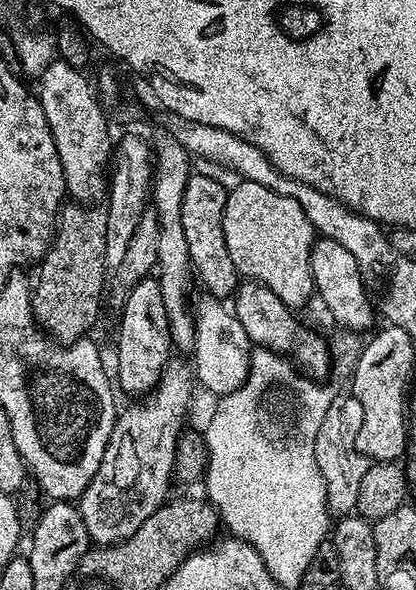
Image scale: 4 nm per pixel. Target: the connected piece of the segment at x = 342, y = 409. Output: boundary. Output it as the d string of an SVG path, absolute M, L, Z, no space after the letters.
M338 392L331 407L327 407L327 419L323 419L323 427L319 427L319 439L315 439L315 461L319 463L319 471L325 480L327 503L333 515L349 515L356 510L359 483L363 483L363 475L367 475L371 464L369 458L358 451L351 440L351 429L348 429L348 425L352 426L362 411L363 403L359 403L352 392Z

